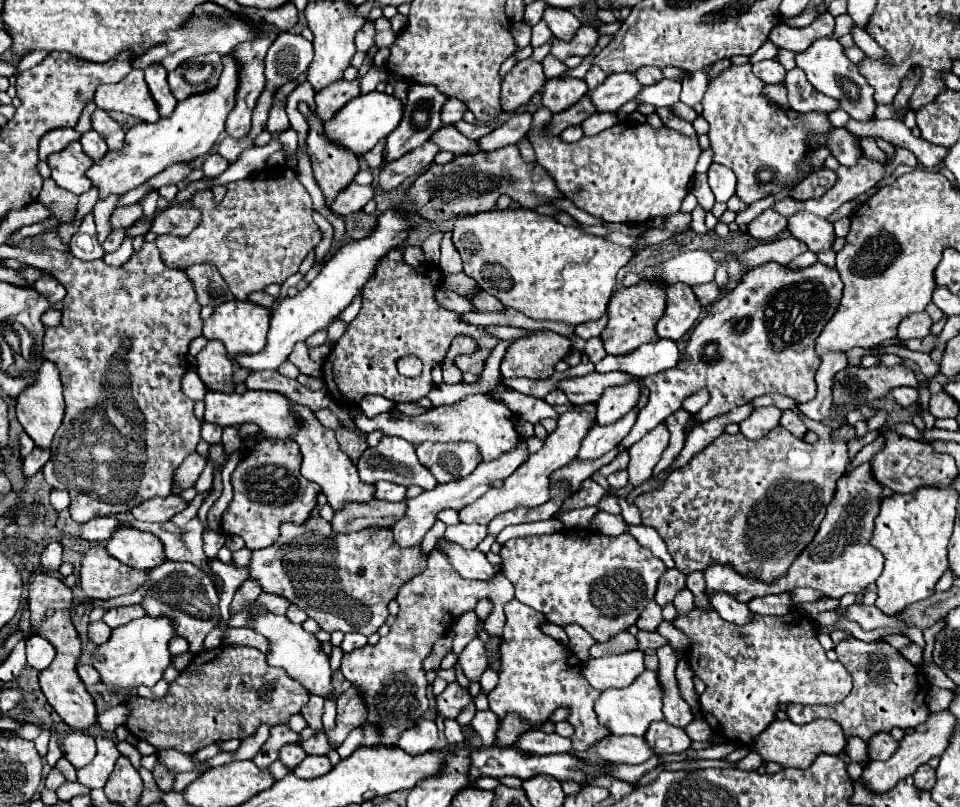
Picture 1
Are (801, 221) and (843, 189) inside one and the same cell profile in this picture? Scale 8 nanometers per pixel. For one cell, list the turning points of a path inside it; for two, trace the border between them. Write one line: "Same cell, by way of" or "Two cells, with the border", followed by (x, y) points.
Two cells, with the border (788, 218), (791, 218), (793, 213), (801, 209), (806, 209), (819, 217), (825, 218)

